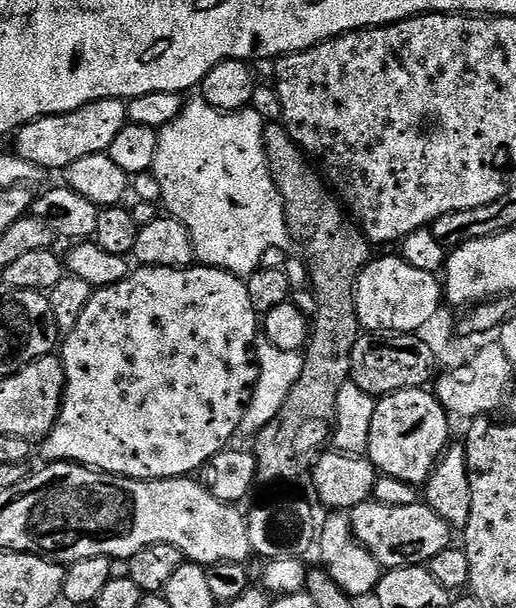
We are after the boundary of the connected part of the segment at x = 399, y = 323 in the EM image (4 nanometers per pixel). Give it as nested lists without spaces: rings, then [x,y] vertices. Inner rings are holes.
[[[401,255],[371,259],[358,276],[354,305],[358,323],[370,334],[416,334],[433,315],[439,315],[444,288],[439,277],[409,264]]]

